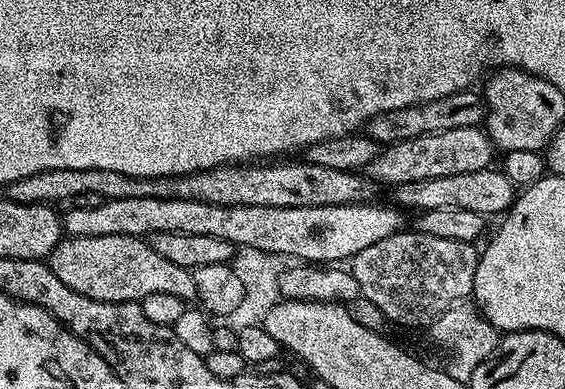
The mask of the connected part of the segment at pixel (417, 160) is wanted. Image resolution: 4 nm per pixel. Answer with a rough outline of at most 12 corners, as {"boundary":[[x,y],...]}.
{"boundary":[[461,126],[386,145],[369,165],[381,184],[473,174],[497,149]]}

